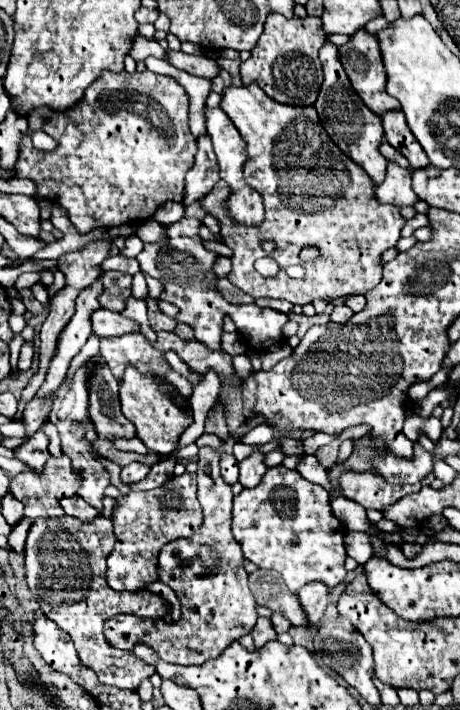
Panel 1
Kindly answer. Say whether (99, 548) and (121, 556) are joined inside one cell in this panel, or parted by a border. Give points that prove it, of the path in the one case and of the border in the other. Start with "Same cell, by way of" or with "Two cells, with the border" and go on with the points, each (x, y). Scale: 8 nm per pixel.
Two cells, with the border (111, 518), (116, 543), (107, 559), (106, 580), (108, 586), (115, 591), (125, 593), (139, 592), (147, 589)

